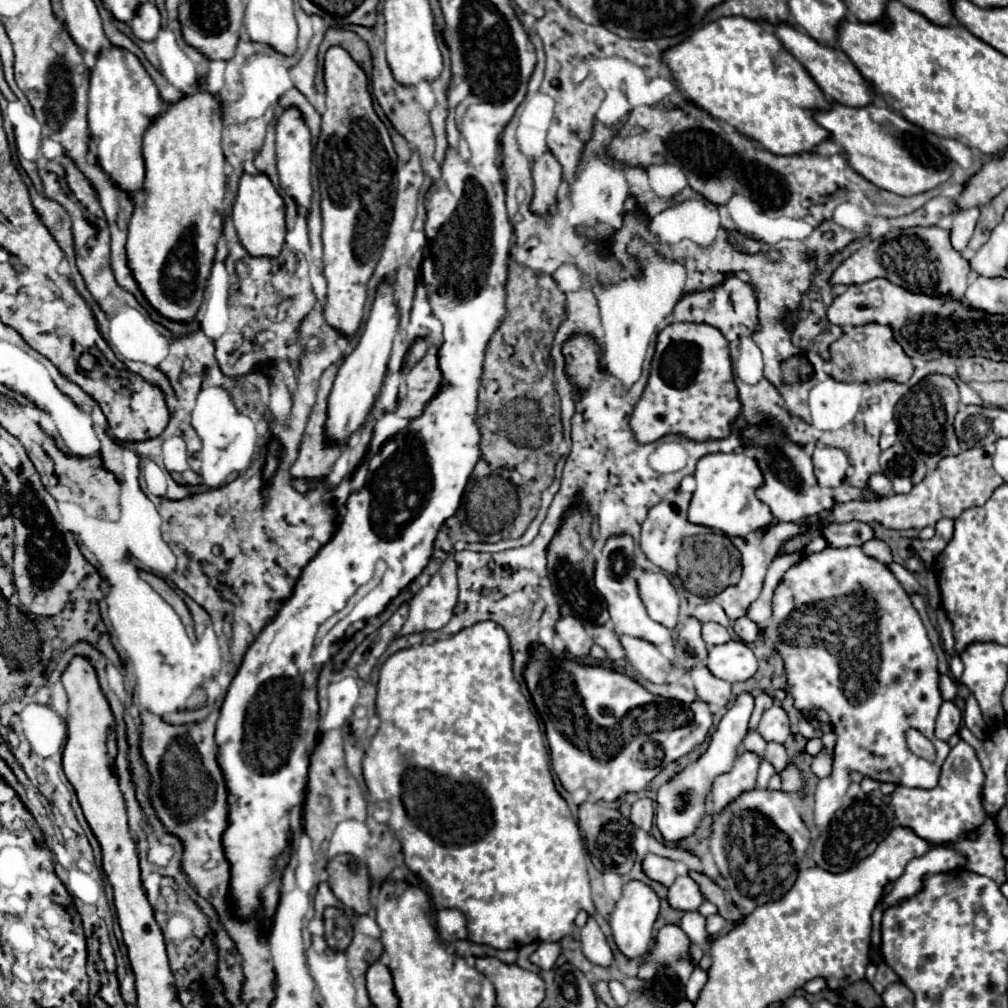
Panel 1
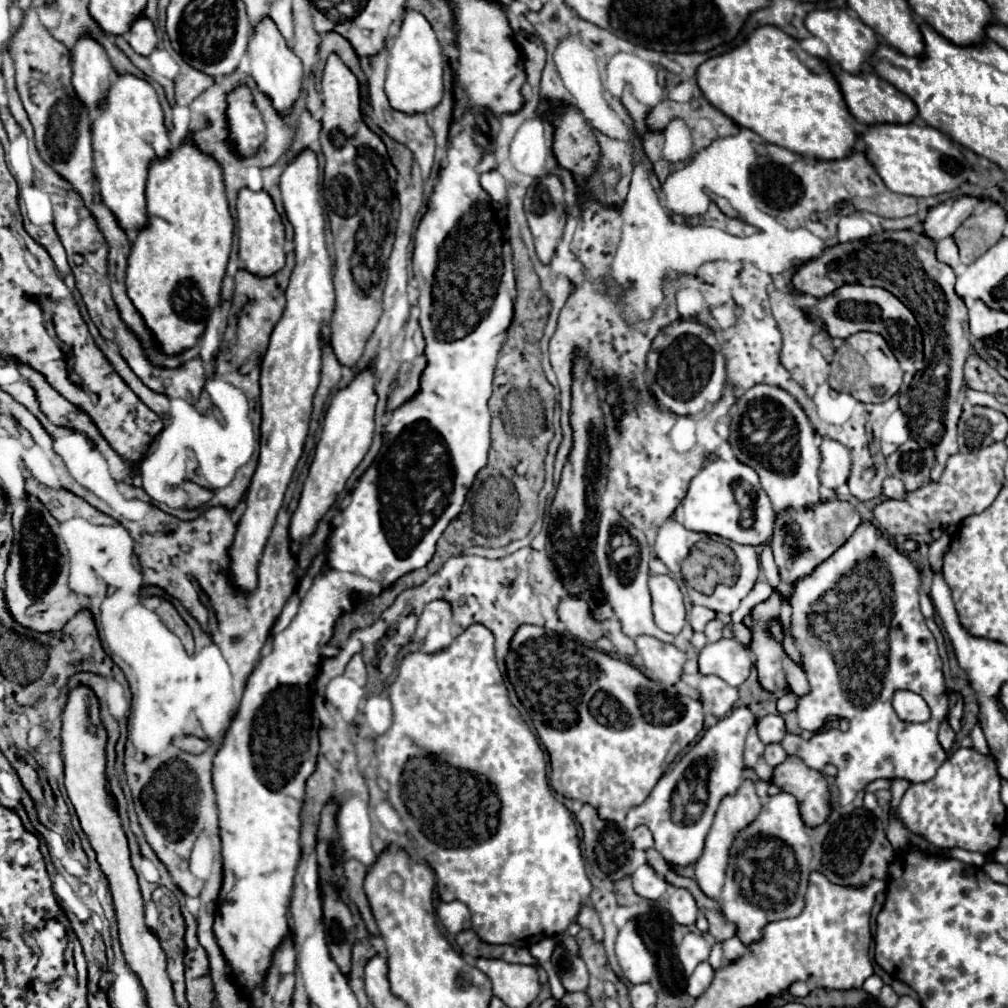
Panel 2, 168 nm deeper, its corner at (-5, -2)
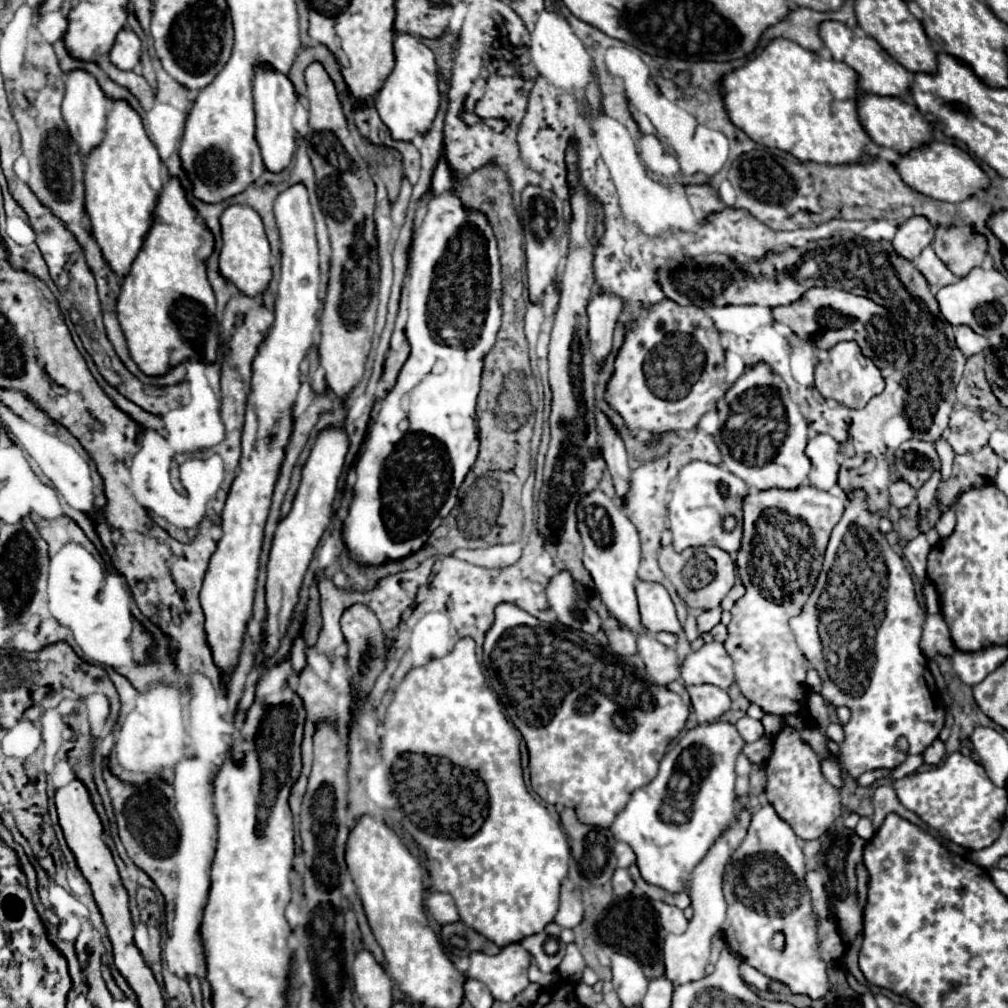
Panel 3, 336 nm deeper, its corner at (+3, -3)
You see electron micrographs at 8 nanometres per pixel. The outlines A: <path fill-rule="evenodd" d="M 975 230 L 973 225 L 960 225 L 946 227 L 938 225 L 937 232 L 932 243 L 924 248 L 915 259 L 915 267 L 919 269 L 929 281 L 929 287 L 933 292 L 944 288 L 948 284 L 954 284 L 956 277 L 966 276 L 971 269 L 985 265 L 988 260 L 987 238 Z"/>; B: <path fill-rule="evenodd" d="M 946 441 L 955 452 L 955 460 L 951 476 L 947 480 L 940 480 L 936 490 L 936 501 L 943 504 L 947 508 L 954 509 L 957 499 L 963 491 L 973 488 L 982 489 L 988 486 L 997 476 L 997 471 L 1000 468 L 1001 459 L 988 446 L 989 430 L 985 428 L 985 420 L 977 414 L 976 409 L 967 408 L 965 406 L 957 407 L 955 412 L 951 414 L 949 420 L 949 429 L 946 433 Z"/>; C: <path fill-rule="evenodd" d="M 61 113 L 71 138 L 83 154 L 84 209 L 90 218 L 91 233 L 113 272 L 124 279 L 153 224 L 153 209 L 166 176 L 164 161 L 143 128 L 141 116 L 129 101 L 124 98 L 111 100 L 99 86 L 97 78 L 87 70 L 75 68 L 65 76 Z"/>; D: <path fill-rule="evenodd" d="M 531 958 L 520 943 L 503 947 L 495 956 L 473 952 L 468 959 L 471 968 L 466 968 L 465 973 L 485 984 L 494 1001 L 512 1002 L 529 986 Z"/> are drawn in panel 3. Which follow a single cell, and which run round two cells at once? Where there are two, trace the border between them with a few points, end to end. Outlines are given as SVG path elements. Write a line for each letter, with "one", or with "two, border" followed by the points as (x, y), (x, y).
A: two, border (930, 244), (936, 256), (955, 275)
B: two, border (987, 445), (983, 445), (977, 451), (955, 454)
C: two, border (111, 100), (105, 116), (103, 137), (83, 156)
D: one

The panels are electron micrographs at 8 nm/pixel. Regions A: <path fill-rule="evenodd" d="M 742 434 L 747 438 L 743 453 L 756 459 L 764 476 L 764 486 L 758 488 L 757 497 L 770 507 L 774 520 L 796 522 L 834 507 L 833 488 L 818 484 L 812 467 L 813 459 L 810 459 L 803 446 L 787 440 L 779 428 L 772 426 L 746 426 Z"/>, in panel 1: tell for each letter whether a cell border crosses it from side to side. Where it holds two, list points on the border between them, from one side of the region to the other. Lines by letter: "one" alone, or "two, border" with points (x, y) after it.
A: one

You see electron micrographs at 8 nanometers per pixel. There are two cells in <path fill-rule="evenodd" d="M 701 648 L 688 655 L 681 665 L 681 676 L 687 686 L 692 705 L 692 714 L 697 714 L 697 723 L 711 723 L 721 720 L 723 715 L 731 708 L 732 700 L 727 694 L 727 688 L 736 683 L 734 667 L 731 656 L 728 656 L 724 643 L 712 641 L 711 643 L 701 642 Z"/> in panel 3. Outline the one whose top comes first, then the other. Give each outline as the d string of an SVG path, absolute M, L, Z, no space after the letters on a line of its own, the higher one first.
M712 641L701 642L701 648L688 655L681 665L681 676L685 685L714 684L723 690L736 683L731 656L728 656L724 643Z
M696 684L687 687L692 705L692 714L697 714L697 723L711 723L721 720L731 708L729 694L714 684Z

